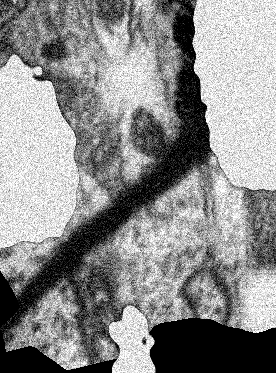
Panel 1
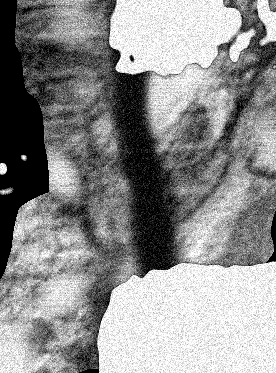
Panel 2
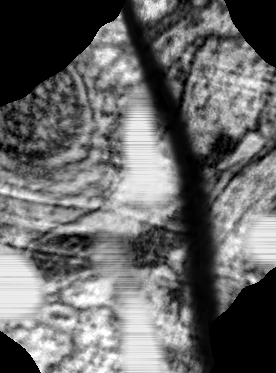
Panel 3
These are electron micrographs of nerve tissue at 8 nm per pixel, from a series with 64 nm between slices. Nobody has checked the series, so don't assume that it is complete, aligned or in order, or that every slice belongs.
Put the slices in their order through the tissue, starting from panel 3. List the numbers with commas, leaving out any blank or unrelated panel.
3, 2, 1

